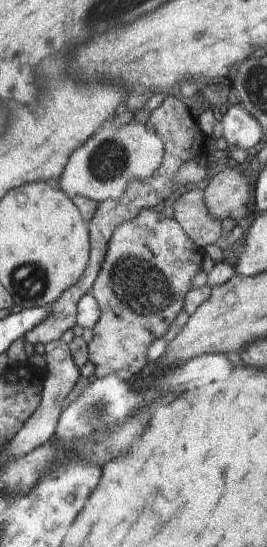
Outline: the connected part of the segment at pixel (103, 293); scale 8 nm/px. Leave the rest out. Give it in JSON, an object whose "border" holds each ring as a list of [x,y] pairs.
{"border":[[[153,208],[143,210],[136,218],[124,222],[114,231],[101,274],[95,279],[90,292],[100,311],[100,319],[93,327],[93,340],[88,344],[88,361],[95,366],[93,377],[103,379],[107,375],[119,375],[121,379],[129,380],[150,365],[147,349],[155,339],[165,335],[169,325],[177,318],[177,313],[183,309],[189,283],[201,269],[201,261],[201,249],[186,235],[178,221],[169,219]]]}

